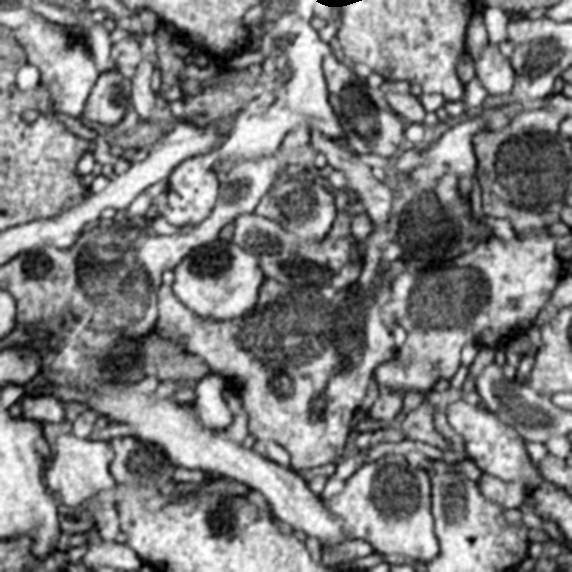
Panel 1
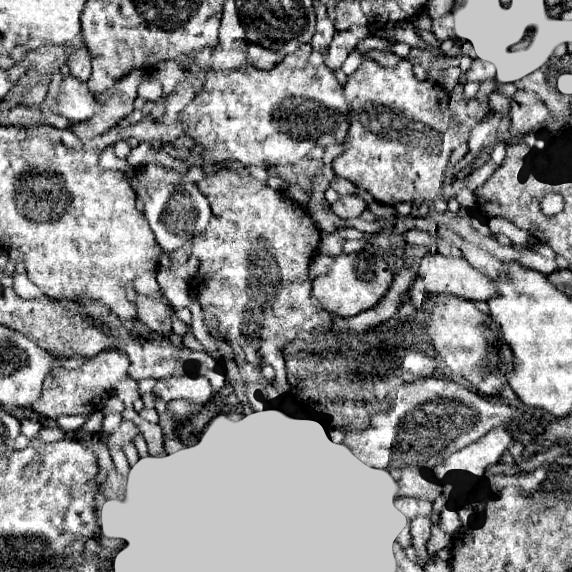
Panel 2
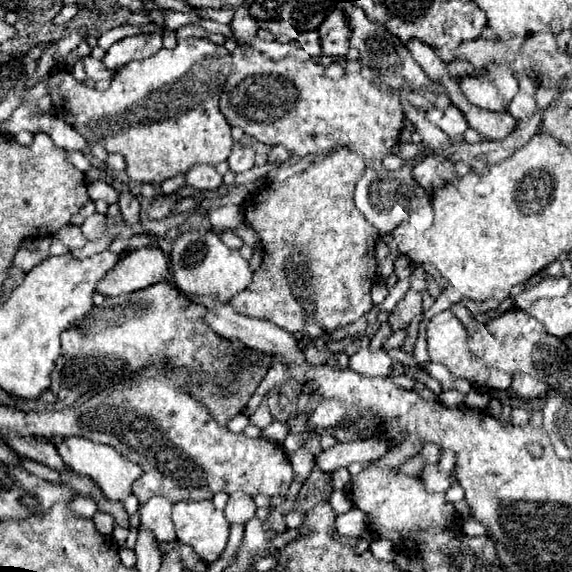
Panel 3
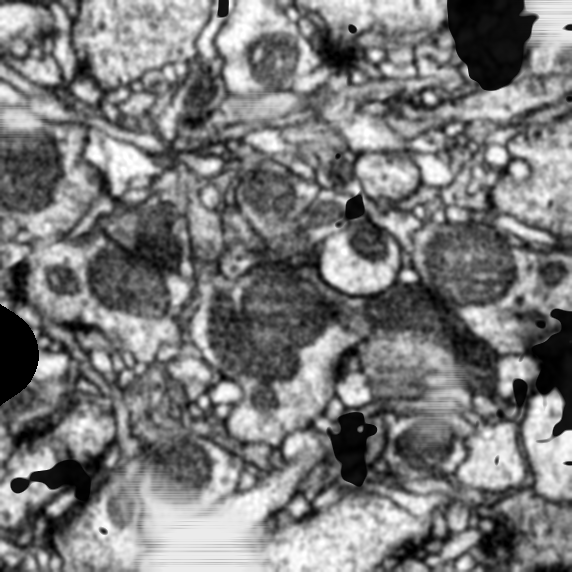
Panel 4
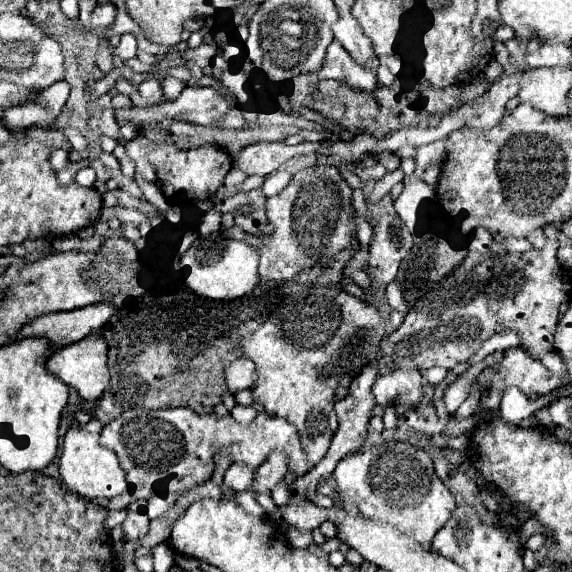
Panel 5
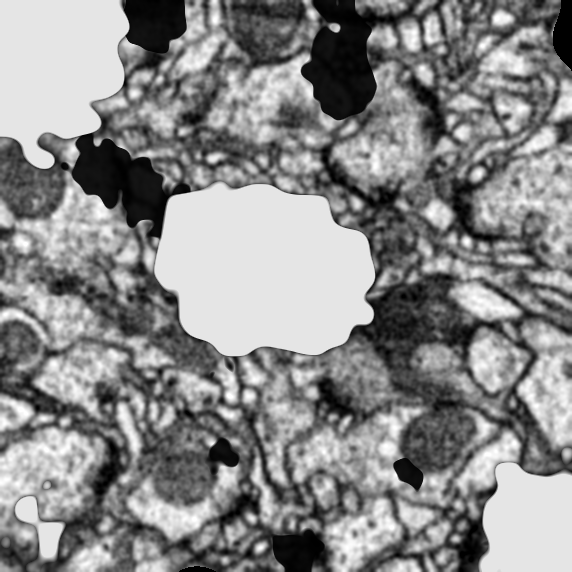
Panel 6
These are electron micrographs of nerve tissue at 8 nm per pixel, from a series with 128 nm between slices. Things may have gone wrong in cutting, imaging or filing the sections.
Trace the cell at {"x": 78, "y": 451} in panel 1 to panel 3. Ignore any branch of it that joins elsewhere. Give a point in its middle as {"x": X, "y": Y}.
{"x": 103, "y": 466}

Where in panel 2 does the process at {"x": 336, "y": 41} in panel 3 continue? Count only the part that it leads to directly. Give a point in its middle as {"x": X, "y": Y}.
{"x": 231, "y": 31}

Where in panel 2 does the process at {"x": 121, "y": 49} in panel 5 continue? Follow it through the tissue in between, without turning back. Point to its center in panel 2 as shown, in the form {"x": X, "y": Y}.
{"x": 448, "y": 29}

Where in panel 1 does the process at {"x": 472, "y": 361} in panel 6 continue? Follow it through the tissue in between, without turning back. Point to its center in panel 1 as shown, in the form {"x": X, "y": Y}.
{"x": 47, "y": 410}

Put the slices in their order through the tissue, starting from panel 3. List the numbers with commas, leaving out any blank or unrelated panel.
3, 2, 6, 5, 4, 1

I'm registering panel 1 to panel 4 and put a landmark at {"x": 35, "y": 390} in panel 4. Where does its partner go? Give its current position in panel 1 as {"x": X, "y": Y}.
{"x": 540, "y": 408}

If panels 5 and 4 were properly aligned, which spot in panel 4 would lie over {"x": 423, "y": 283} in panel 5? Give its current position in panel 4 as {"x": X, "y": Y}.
{"x": 160, "y": 276}

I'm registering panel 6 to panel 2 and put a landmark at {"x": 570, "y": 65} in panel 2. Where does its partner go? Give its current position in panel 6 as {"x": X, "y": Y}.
{"x": 556, "y": 78}

